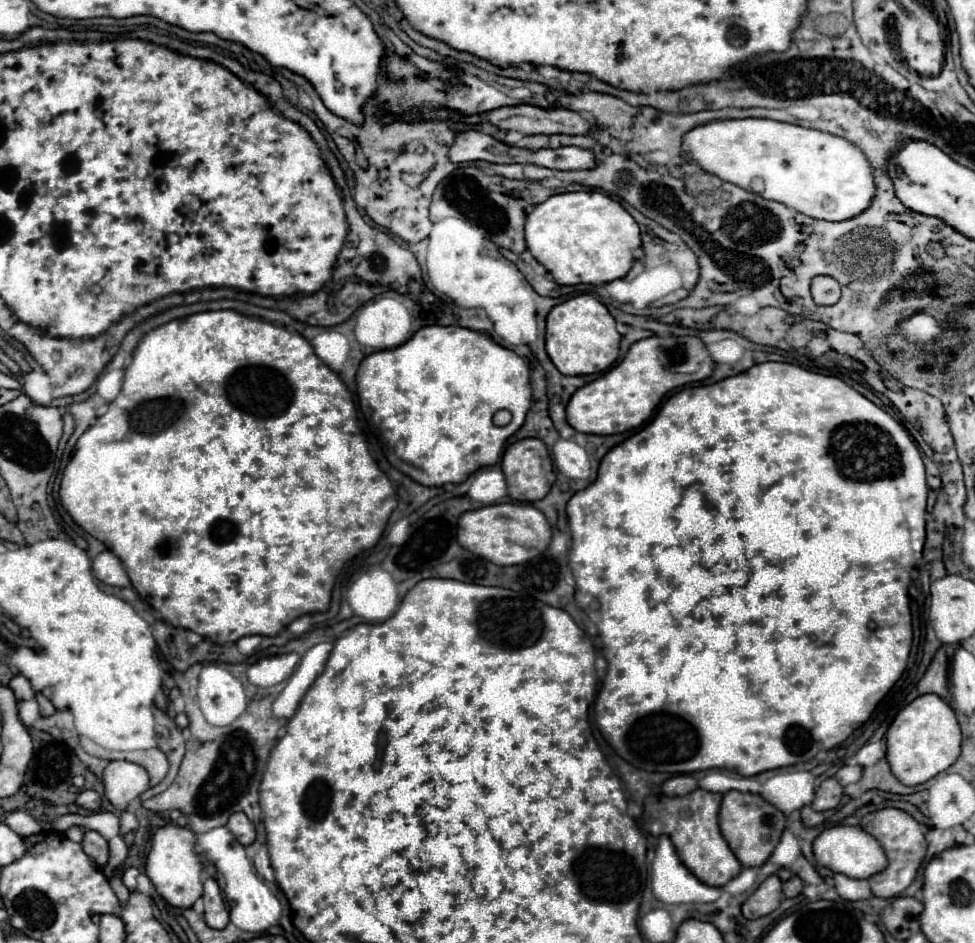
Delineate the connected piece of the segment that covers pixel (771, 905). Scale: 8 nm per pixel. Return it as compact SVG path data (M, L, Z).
M771 875L743 903L743 915L745 915L745 919L765 917L765 915L769 915L771 911L775 911L779 907L781 899L783 899L781 879L777 875Z

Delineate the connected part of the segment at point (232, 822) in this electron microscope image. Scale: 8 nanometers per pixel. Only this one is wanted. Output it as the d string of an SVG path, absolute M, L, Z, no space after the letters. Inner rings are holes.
M243 813L231 815L231 819L227 823L227 829L235 835L235 839L239 839L241 845L251 845L255 841L255 827L247 819L247 815L243 815Z

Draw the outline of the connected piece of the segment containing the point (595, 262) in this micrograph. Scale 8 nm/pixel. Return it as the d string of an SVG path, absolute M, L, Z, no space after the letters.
M601 191L561 193L549 197L545 203L535 205L533 213L529 213L525 221L525 239L531 255L547 267L559 285L605 285L609 281L623 279L635 261L635 251L641 247L641 231L637 221L623 209L617 199Z

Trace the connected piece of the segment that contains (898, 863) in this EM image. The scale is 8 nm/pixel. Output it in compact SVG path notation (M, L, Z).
M881 809L881 811L873 811L873 813L867 813L865 817L861 817L859 827L863 831L867 831L869 835L873 835L875 839L879 839L879 843L887 855L887 867L883 871L875 873L873 877L869 877L873 895L885 897L885 899L901 895L913 883L917 869L921 867L921 861L927 851L927 843L925 843L919 823L901 809Z

